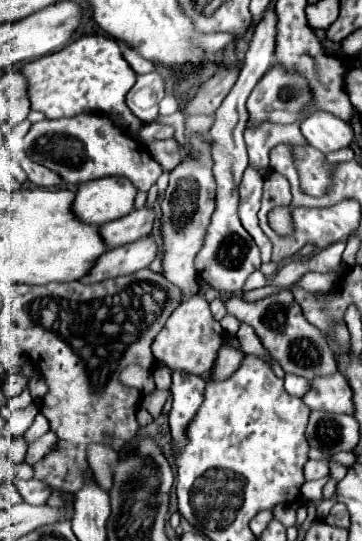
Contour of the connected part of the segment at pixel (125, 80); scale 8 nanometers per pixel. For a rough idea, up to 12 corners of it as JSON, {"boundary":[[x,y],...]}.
{"boundary":[[82,36],[24,64],[32,110],[110,116],[124,102],[136,72],[110,36]]}

